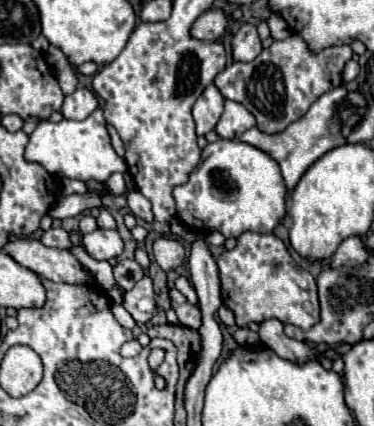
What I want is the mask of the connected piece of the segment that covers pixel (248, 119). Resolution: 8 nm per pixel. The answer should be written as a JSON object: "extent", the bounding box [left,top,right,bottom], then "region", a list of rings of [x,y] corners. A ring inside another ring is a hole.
{"extent":[216,100,256,140],"region":[[[226,100],[224,102],[224,112],[216,124],[216,134],[220,138],[228,138],[228,140],[234,140],[238,138],[244,130],[256,126],[256,120],[254,116],[238,102],[230,102]]]}

